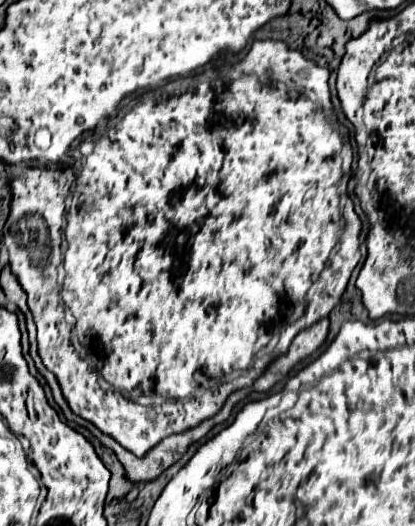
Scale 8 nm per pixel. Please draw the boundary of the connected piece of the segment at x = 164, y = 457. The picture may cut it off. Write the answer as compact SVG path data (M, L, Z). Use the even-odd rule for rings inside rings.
M86 422L82 424L84 428L88 428L106 448L114 450L118 462L124 466L124 476L130 482L150 482L154 478L158 478L162 474L162 470L170 468L174 462L180 460L180 456L188 450L190 446L190 436L194 430L186 430L182 434L174 434L164 438L156 448L152 448L144 458L136 458L134 454L130 454L128 450L124 450L116 440L112 440L106 434L100 434L92 430L92 424Z

